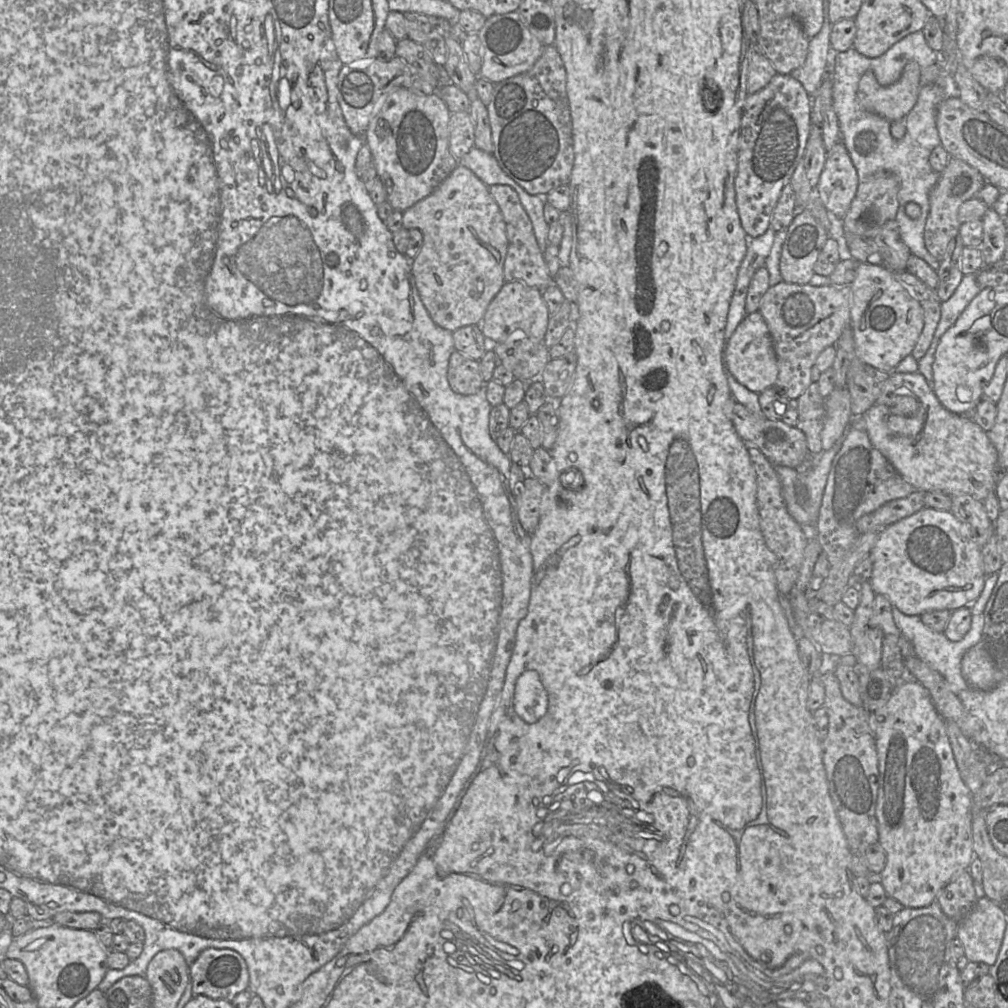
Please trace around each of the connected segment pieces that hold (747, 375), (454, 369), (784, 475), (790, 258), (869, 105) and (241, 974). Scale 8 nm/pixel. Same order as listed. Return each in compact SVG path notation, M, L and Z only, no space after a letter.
M759 311L747 314L737 326L726 344L724 363L740 384L757 394L775 386L778 362L768 325Z
M456 350L449 358L447 380L450 388L458 394L474 394L485 385L479 361Z
M843 437L835 445L819 454L811 454L804 468L794 469L786 466L774 466L782 486L782 495L789 514L803 528L812 528L818 518L823 492L834 456L838 452Z
M808 210L795 215L786 231L779 263L781 276L787 283L809 284L828 231Z
M910 61L900 78L889 86L880 85L874 73L866 71L860 78L856 94L859 106L891 122L905 118L917 101L921 71L916 61Z
M208 948L202 951L189 966L189 976L193 997L201 995L213 1000L231 1002L237 994L247 991L249 987L249 974L244 959L229 949Z

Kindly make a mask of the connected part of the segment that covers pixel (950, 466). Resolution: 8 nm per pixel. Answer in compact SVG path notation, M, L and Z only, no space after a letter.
M919 372L890 373L879 398L859 418L859 425L867 432L872 445L915 490L940 492L949 496L966 494L979 501L984 501L989 494L995 493L1001 472L997 464L997 451L987 432L968 415L958 415L944 408Z

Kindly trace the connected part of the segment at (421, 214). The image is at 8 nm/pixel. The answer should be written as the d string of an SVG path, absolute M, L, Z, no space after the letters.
M458 164L428 196L407 208L402 213L403 227L407 229L416 228L421 231L423 236L423 243L420 251L411 259L411 269L418 295L431 319L437 325L450 332L454 332L461 327L472 324L480 325L488 305L505 283L503 267L508 246L505 222L498 204L490 194L489 186L483 183L470 169Z

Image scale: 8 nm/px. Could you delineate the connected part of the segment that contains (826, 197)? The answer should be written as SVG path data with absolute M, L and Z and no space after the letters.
M839 140L827 152L816 190L827 211L843 219L855 198L860 180L845 145Z

